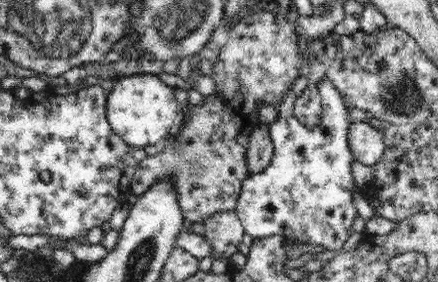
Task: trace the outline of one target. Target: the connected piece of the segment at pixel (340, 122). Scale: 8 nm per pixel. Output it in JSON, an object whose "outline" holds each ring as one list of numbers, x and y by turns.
{"outline":[[304,73,294,79,281,104,276,105,278,117,269,125,274,144,272,161,264,171,244,180,235,212,241,218,245,233,253,238,280,236,298,243,323,245,336,253,343,250,342,246,354,231,352,223,359,216,354,204,358,189,352,174,355,160,347,135,352,121,349,107,334,84,330,80,318,80,322,121,314,129,298,129,298,123,292,119,295,117,292,103,306,87,308,78]]}

